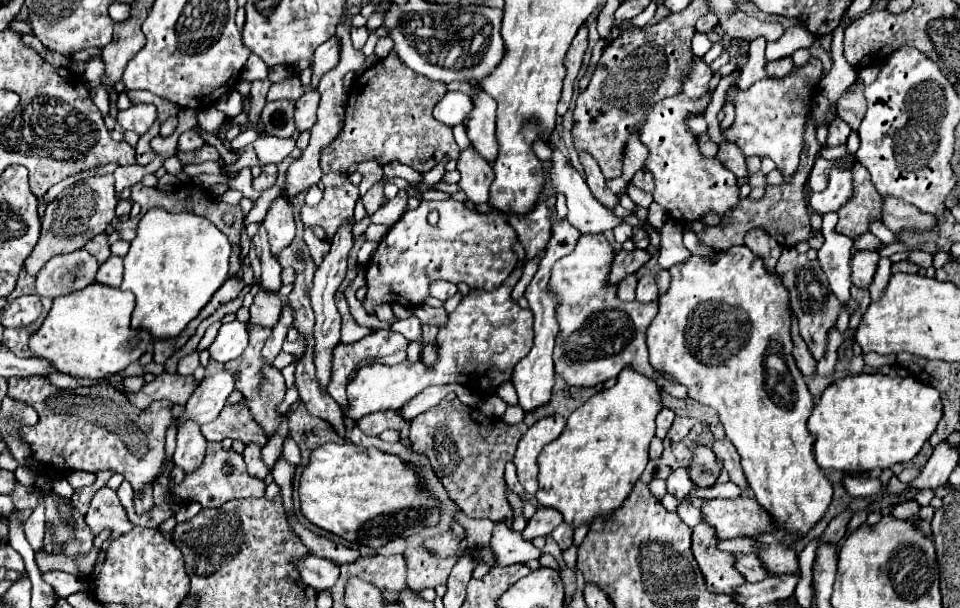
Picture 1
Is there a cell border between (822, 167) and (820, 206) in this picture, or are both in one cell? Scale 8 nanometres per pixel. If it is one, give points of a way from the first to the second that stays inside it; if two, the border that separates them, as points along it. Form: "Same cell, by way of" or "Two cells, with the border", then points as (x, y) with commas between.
Two cells, with the border (812, 194), (816, 192), (823, 192), (828, 187), (829, 173), (833, 168), (833, 162)

